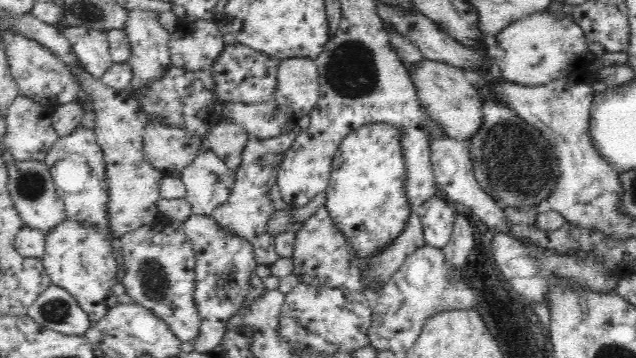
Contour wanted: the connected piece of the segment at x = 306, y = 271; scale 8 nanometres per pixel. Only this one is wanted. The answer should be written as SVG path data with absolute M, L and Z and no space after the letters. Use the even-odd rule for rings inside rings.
M325 205L317 208L316 213L303 221L301 228L296 232L292 273L298 276L303 284L315 287L343 287L349 277L351 259L350 245L346 236L337 228Z

